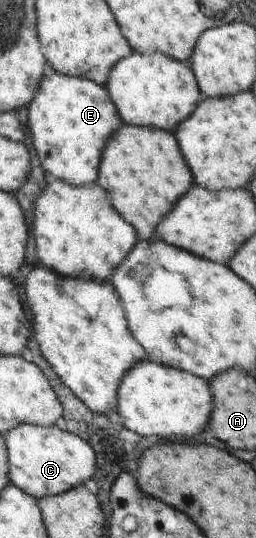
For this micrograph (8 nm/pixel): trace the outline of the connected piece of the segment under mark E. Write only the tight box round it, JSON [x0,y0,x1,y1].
[27,63,123,186]

